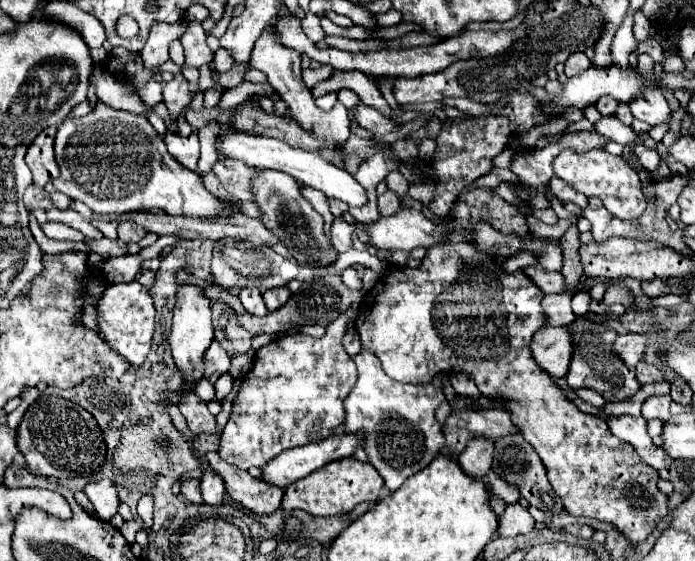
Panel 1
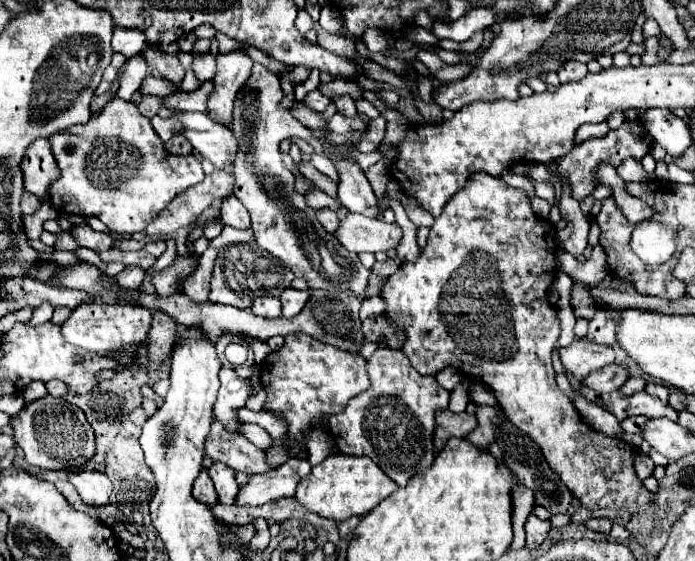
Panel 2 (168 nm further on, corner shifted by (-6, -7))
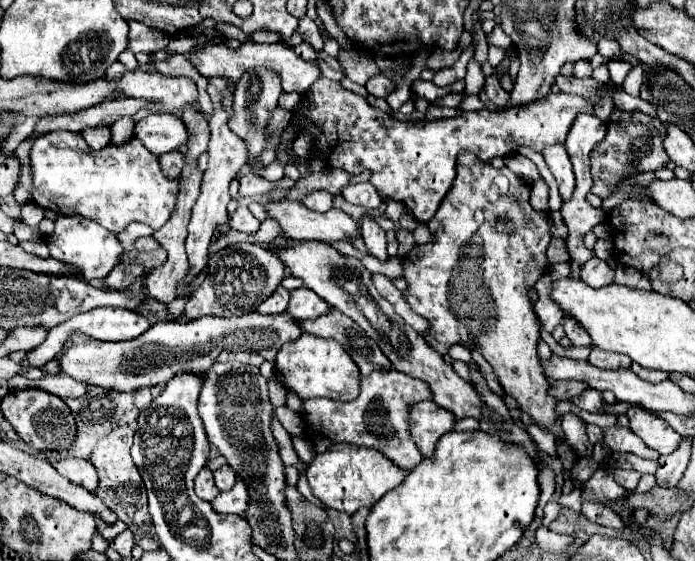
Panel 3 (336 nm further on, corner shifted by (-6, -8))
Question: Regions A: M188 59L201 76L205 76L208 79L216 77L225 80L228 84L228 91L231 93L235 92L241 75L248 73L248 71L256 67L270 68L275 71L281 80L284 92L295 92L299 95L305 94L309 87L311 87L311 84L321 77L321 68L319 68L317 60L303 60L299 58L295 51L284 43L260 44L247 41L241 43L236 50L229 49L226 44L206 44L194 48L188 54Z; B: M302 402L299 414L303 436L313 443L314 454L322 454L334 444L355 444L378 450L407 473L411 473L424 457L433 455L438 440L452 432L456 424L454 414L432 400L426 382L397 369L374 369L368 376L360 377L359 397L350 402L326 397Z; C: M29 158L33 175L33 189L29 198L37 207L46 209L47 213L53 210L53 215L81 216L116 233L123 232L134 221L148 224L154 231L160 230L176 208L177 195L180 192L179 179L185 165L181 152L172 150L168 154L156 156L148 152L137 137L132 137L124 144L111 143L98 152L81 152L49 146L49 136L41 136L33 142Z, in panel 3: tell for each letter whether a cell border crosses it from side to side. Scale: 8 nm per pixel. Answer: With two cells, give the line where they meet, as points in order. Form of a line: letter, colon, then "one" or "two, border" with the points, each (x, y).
A: one
B: two, border (431, 399), (428, 398), (415, 402), (407, 409), (408, 432), (417, 449), (424, 456)
C: two, border (160, 157), (158, 159), (160, 170), (169, 179), (178, 180)

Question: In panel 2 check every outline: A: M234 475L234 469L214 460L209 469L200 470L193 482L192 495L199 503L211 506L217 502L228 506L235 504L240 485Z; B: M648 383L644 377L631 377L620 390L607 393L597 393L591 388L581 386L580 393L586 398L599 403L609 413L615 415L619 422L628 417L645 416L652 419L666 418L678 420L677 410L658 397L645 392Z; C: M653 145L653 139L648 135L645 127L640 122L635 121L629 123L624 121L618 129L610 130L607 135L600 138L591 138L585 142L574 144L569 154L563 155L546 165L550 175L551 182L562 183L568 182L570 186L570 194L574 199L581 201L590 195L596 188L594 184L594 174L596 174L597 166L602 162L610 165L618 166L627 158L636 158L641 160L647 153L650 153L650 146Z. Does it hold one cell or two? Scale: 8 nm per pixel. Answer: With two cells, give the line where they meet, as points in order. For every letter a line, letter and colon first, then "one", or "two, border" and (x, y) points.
A: two, border (206, 470), (212, 480), (218, 501)
B: two, border (644, 390), (635, 391), (629, 395), (619, 391)
C: one

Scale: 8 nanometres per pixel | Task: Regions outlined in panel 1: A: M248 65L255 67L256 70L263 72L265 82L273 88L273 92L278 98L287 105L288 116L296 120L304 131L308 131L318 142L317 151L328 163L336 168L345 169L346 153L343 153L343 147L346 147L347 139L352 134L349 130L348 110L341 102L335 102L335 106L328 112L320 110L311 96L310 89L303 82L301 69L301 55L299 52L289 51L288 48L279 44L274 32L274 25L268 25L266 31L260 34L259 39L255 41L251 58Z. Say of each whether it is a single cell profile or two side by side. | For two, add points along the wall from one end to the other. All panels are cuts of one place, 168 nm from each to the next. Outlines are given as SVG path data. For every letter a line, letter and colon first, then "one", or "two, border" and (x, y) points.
A: one

